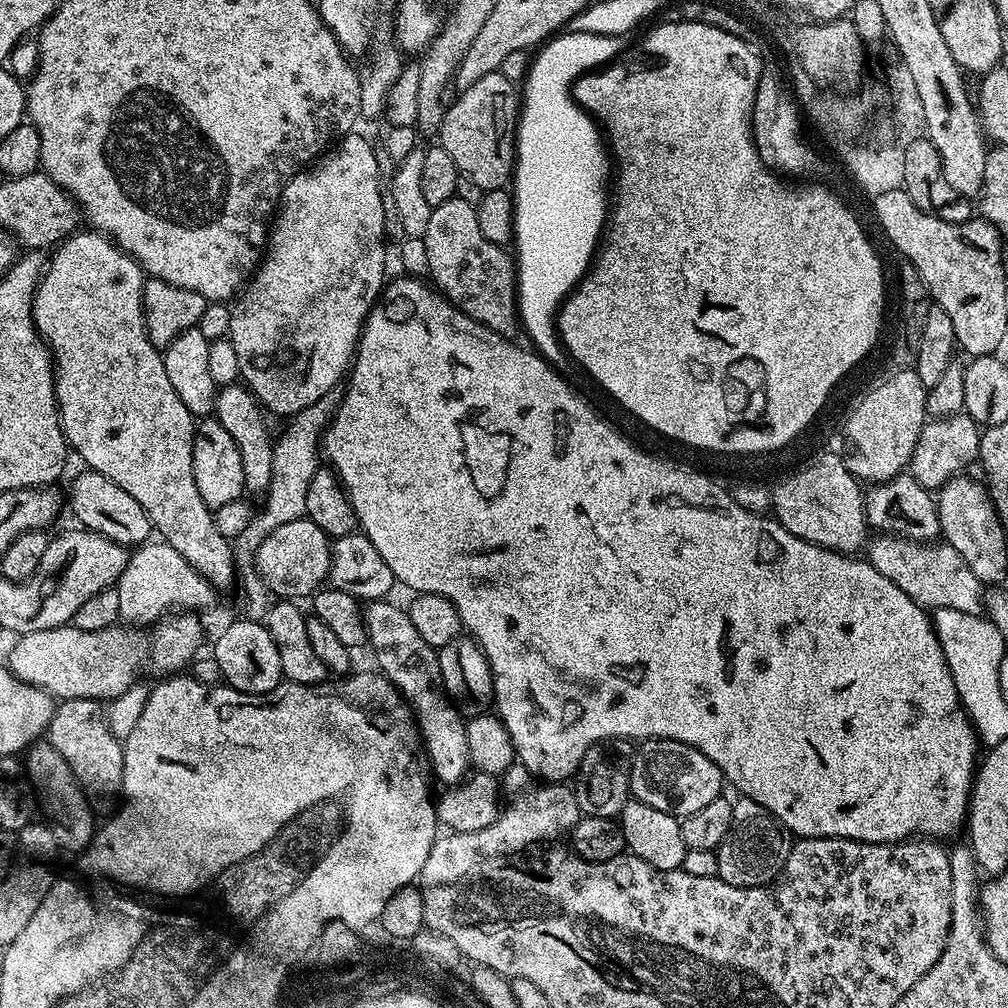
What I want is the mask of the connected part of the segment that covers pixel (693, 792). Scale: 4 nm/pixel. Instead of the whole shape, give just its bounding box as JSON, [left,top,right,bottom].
[630,740,726,818]

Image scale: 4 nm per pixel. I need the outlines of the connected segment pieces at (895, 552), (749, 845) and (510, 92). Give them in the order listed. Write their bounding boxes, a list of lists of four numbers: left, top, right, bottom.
[[866,534,984,615],[715,798,794,888],[438,72,518,190]]

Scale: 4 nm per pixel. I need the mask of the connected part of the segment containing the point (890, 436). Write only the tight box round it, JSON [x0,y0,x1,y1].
[843,370,928,485]

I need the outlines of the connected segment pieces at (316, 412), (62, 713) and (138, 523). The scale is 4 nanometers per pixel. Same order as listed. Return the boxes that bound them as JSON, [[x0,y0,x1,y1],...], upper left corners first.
[[234,381,347,622],[46,700,124,809],[72,470,154,546]]

